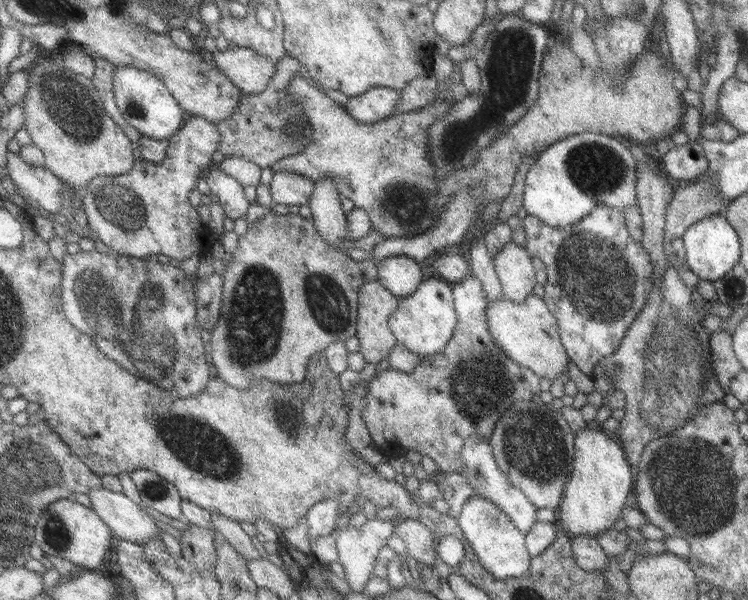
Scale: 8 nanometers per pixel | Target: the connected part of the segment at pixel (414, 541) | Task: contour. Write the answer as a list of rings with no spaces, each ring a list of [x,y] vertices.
[[[403,519],[394,525],[394,532],[404,544],[405,556],[411,556],[420,568],[428,569],[432,562],[437,560],[432,534],[423,523]]]

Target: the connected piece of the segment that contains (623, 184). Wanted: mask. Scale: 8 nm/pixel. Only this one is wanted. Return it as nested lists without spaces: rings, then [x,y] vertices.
[[[590,132],[572,134],[557,142],[552,142],[535,156],[535,160],[525,175],[522,208],[527,215],[556,229],[568,227],[580,221],[591,209],[595,208],[597,203],[613,207],[623,214],[629,206],[637,207],[635,177],[637,177],[637,161],[623,141]]]

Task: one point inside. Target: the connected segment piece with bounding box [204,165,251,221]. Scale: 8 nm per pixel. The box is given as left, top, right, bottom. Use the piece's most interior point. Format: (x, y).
(230, 193)

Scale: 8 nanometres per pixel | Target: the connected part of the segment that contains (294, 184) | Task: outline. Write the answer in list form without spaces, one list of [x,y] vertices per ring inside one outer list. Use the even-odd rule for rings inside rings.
[[[276,172],[271,182],[274,204],[285,206],[301,206],[309,204],[315,190],[315,182],[301,174],[293,172]]]

